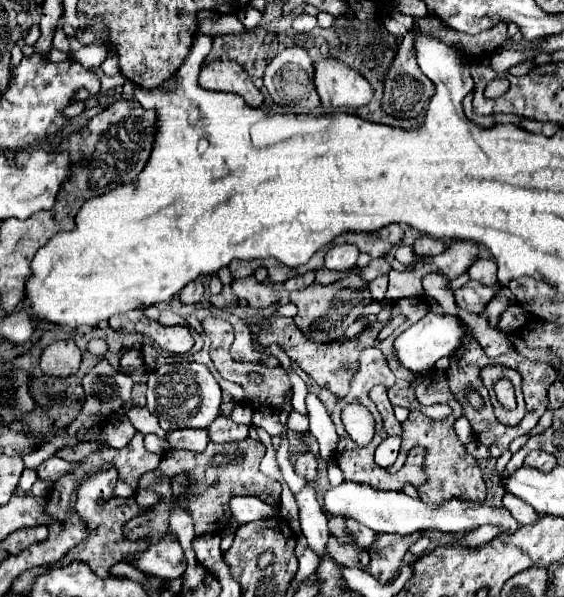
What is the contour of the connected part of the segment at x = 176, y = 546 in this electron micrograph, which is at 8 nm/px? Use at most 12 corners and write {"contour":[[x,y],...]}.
{"contour":[[168,529],[158,543],[136,555],[140,571],[178,579],[186,555]]}

